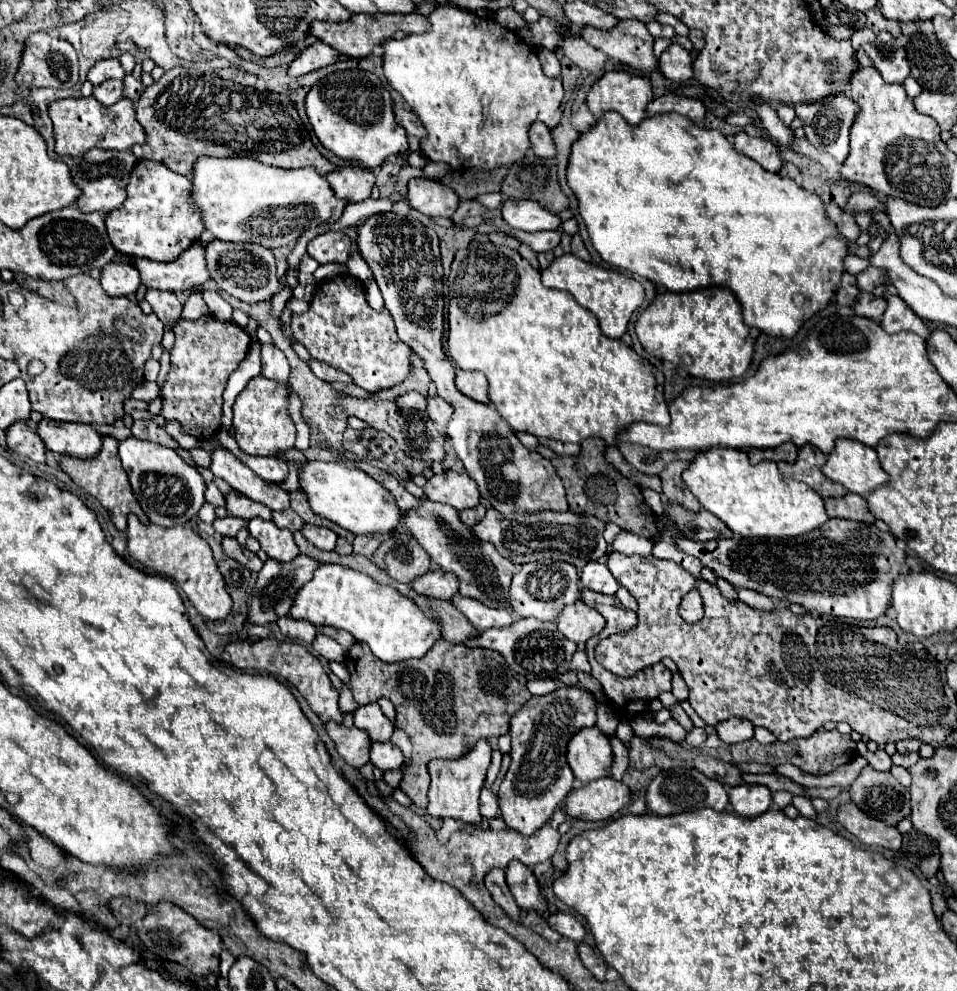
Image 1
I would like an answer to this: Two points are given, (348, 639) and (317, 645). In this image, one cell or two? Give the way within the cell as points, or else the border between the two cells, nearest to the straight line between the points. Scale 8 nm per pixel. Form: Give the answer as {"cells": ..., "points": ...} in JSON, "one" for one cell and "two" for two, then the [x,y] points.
{"cells":"two","points":[[319,633],[325,634],[326,636],[329,636],[330,638],[336,640],[338,644],[341,644],[344,647],[344,650],[346,652]]}

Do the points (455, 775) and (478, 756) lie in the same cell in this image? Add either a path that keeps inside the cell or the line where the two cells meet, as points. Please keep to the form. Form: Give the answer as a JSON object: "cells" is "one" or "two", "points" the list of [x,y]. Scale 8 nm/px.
{"cells":"one","points":[[468,766]]}

